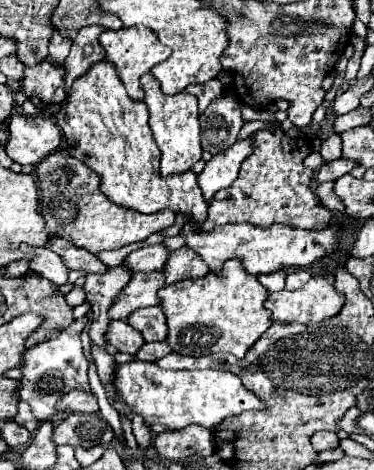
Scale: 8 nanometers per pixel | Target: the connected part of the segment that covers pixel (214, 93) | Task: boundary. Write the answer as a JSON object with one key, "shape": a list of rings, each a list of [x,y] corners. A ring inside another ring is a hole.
{"shape":[[[214,78],[209,80],[209,82],[203,82],[203,84],[187,86],[187,88],[185,88],[185,92],[195,94],[195,96],[199,98],[199,110],[203,112],[203,110],[209,106],[209,102],[211,102],[211,100],[215,100],[215,98],[219,98],[219,96],[224,95],[225,88],[217,78]]]}

